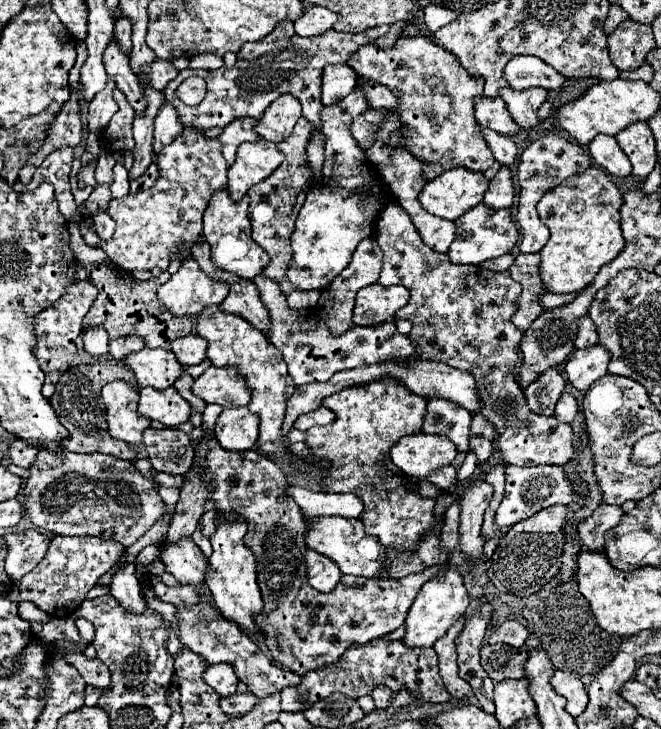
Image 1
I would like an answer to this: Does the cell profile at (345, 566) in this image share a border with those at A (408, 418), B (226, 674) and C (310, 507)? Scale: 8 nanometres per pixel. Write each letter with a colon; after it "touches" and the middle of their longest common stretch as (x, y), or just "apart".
A: touches (369, 534)
B: apart
C: touches (332, 515)

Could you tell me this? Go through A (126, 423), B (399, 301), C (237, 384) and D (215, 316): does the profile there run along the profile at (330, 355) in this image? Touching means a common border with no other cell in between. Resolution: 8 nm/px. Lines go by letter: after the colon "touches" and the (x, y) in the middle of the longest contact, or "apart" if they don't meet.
A: apart
B: touches (372, 325)
C: apart
D: touches (283, 361)

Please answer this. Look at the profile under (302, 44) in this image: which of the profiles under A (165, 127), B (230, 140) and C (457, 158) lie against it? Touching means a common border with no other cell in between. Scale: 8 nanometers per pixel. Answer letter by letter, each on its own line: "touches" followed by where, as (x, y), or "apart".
A: touches (177, 112)
B: touches (241, 117)
C: touches (336, 62)

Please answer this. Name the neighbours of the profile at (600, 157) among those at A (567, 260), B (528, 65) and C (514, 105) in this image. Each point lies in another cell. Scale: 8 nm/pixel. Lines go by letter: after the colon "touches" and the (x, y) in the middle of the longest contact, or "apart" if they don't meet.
A: touches (604, 170)
B: apart
C: apart

